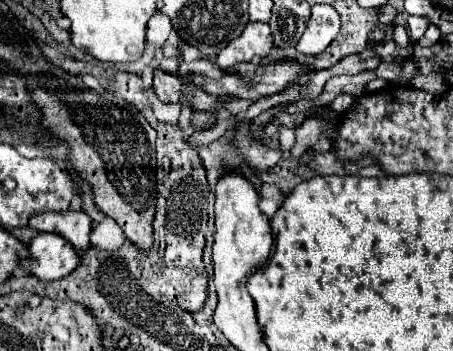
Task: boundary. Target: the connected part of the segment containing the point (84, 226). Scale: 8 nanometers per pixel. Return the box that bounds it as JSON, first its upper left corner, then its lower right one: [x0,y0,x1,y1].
[30,210,92,254]

